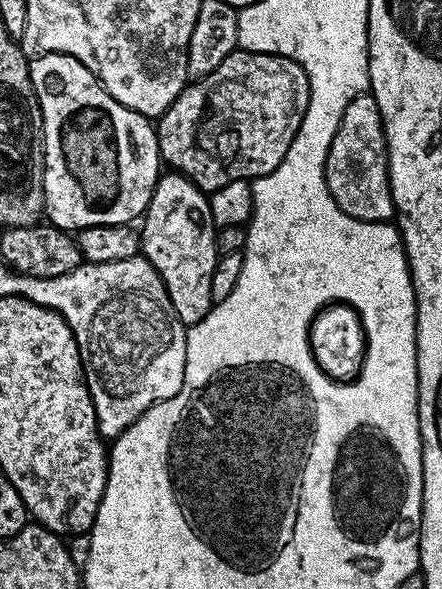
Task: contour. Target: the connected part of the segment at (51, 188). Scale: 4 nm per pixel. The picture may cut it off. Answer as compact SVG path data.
M40 54L30 59L29 65L31 83L43 113L43 205L50 225L78 232L86 226L131 224L142 219L161 173L156 127L142 114L125 108L73 56Z

